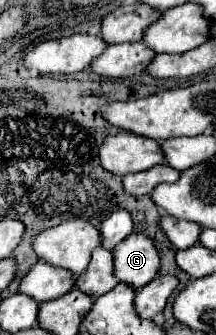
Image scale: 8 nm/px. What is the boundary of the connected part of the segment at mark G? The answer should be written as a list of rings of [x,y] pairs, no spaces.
[[[131,233],[113,249],[115,277],[135,291],[147,285],[159,269],[159,255],[153,241],[141,233]]]

